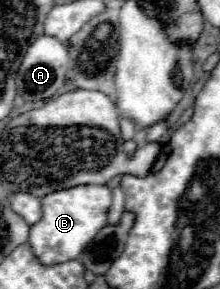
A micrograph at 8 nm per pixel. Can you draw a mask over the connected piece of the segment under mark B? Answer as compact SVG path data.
M78 185L70 191L54 191L42 199L44 215L30 229L28 243L42 263L64 263L66 259L78 259L94 235L106 225L106 215L112 203L112 191L106 185Z

